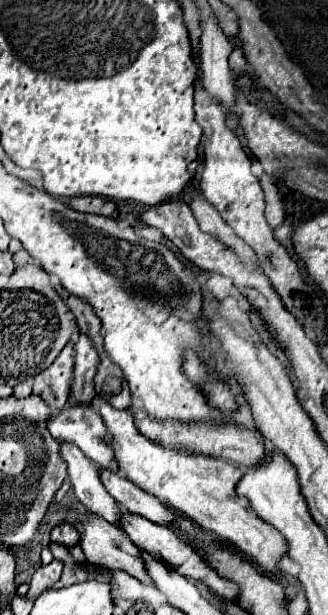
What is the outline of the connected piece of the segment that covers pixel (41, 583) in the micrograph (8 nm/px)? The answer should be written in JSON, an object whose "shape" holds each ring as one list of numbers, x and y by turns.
{"shape":[[53,559,49,565,43,565,35,571,31,583,29,583,29,591,25,595,25,599,35,599,39,593,43,593,45,589,53,587,59,579,61,579,61,571,63,571,63,563]]}

